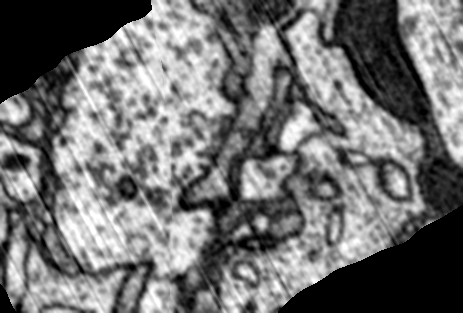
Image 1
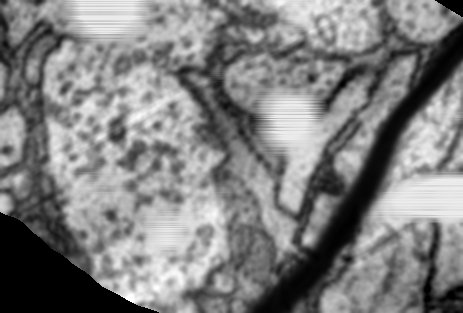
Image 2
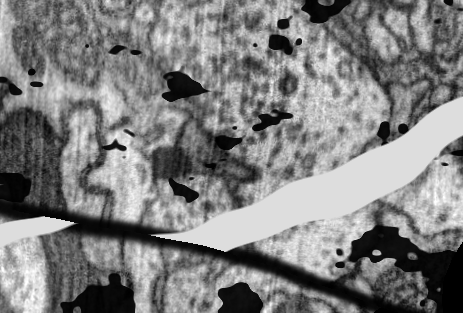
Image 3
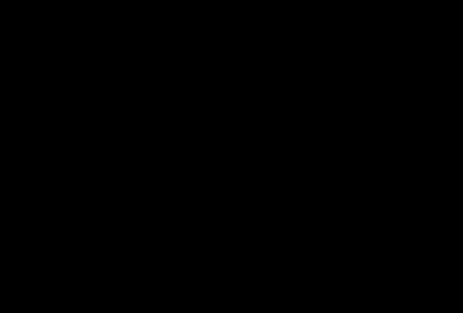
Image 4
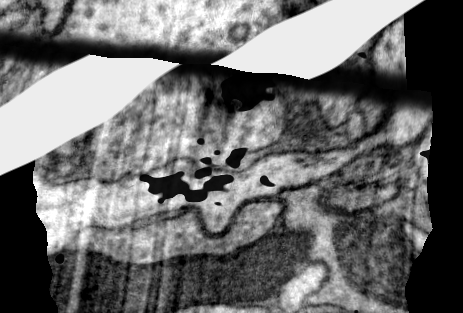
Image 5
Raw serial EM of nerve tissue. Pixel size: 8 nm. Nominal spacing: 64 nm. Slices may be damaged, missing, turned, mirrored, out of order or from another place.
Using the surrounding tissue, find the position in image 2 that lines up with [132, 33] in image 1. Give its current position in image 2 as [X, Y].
[147, 286]

